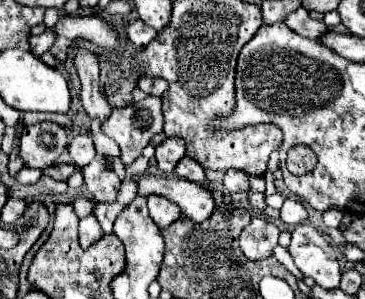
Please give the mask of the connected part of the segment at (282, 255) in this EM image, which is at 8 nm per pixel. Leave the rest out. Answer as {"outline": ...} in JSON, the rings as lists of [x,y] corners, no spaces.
{"outline":[[[276,247],[274,249],[274,257],[290,271],[290,273],[294,273],[294,275],[298,275],[300,277],[300,271],[296,271],[296,265],[294,265],[294,261],[292,261],[292,257],[290,257],[290,253],[288,253],[288,249],[284,249],[284,247]]]}

